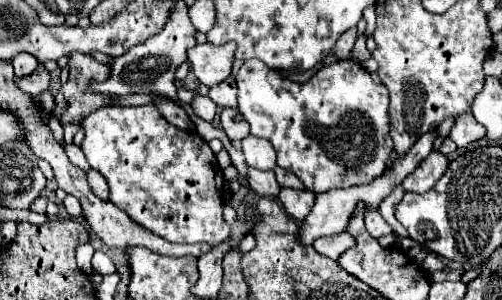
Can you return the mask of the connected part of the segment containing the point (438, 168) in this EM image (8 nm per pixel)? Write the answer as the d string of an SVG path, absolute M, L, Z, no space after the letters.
M432 151L418 167L414 173L410 173L404 181L402 187L404 191L414 191L414 193L426 193L428 189L434 187L434 183L446 173L448 159L440 151Z

